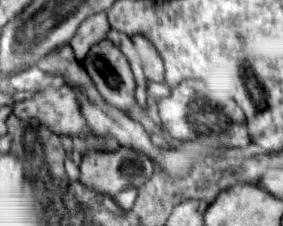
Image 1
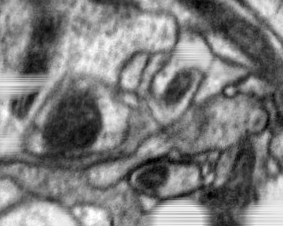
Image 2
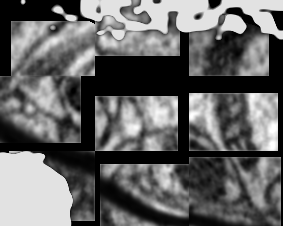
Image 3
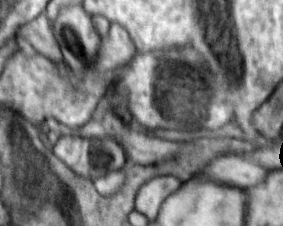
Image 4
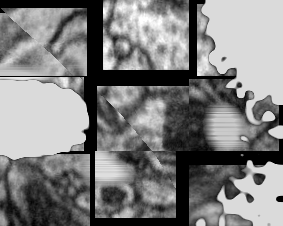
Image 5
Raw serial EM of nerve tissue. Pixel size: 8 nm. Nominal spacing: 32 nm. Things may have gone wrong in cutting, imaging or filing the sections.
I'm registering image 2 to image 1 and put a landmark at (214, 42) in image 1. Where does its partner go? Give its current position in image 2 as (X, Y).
(67, 47)

